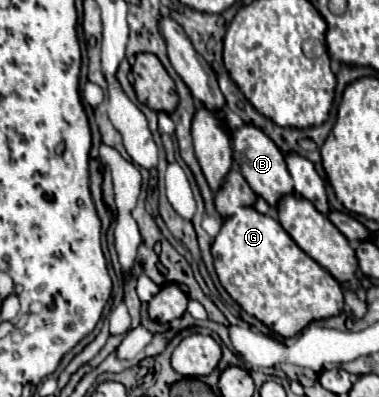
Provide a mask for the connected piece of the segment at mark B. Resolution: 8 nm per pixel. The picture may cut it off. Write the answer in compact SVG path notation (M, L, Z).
M244 124L242 128L236 128L232 132L232 146L234 146L234 160L238 160L238 164L242 166L242 176L246 178L250 188L258 196L262 196L272 208L276 208L284 196L294 194L294 184L286 168L284 154L260 128L256 128L254 124Z

